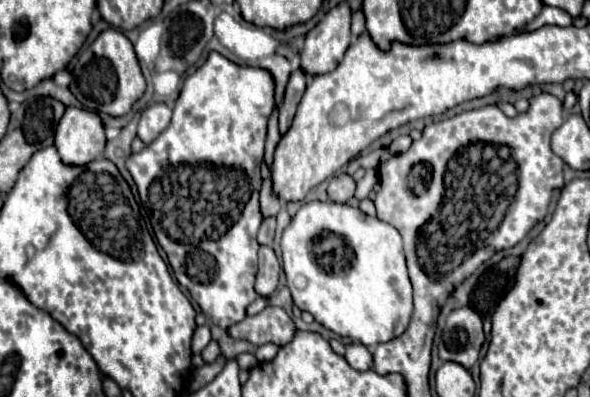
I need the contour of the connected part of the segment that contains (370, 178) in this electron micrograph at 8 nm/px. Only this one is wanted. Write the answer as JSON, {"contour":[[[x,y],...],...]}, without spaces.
{"contour":[[[368,169],[368,171],[366,171],[366,175],[356,183],[356,193],[354,193],[354,197],[356,197],[358,201],[366,199],[366,197],[368,197],[368,193],[374,189],[374,185],[376,185],[376,183],[378,183],[376,171],[374,171],[374,169]]]}

